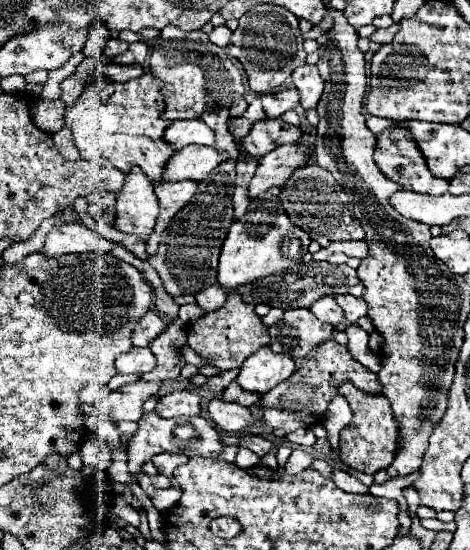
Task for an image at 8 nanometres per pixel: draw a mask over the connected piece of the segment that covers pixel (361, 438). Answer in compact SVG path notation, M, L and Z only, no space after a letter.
M342 383L338 393L348 399L354 413L352 423L340 431L342 461L348 463L352 469L364 471L368 475L386 469L396 455L396 441L398 441L398 423L394 421L390 403L386 403L382 395L366 395L364 391L358 391L352 383Z

